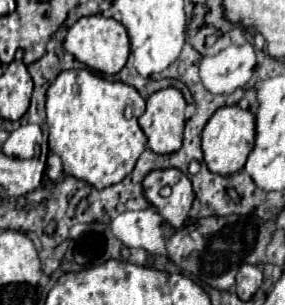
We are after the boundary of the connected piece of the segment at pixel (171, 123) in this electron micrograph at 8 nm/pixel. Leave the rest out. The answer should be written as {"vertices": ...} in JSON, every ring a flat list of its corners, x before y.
{"vertices":[[176,88,158,90,146,100,146,112,138,118,138,124,152,152,172,154,182,146,184,108,184,96]]}

